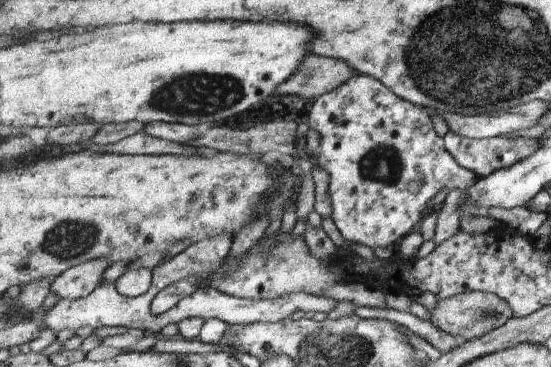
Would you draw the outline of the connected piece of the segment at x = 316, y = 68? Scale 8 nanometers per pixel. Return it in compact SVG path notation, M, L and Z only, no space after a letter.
M310 56L306 60L302 72L296 78L292 78L290 82L278 86L274 96L292 94L318 99L326 93L339 89L348 80L352 80L354 76L358 75L358 70L354 70L346 60Z

